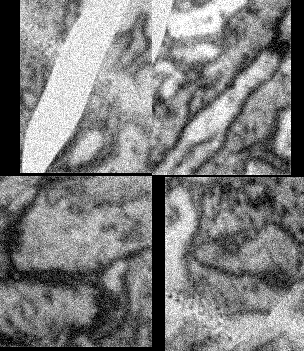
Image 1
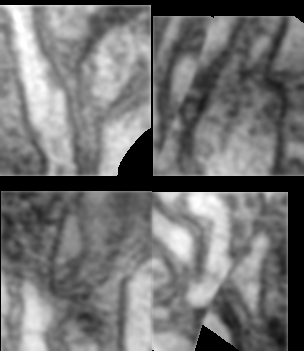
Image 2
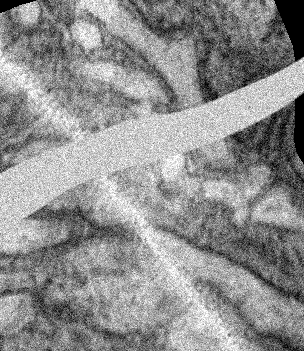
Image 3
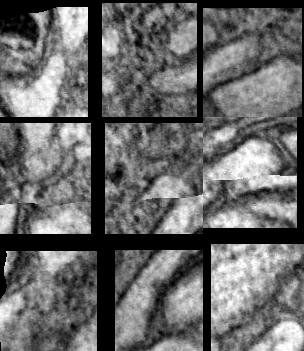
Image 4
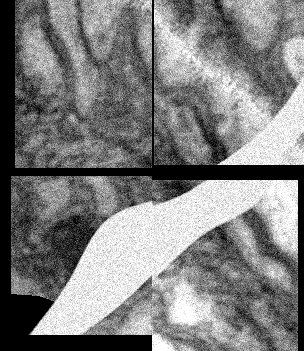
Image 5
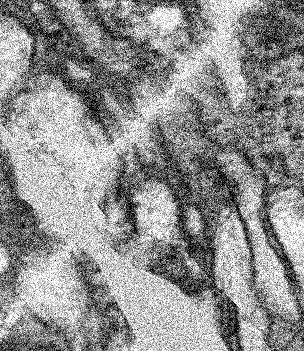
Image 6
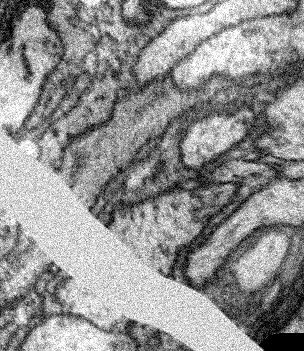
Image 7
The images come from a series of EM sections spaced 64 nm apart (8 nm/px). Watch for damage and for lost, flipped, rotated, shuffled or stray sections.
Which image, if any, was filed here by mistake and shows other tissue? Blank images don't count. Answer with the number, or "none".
none

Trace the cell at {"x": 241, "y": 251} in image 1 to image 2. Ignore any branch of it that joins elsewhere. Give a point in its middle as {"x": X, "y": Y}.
{"x": 109, "y": 228}

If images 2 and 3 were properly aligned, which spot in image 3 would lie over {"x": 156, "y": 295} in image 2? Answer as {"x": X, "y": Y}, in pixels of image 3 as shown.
{"x": 272, "y": 136}

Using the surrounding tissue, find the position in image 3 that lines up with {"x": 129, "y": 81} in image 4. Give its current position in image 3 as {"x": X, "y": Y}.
{"x": 86, "y": 79}

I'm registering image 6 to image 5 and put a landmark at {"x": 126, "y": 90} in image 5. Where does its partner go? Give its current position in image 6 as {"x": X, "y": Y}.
{"x": 216, "y": 192}

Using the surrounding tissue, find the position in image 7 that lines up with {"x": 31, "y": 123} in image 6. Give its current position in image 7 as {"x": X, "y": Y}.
{"x": 145, "y": 254}

